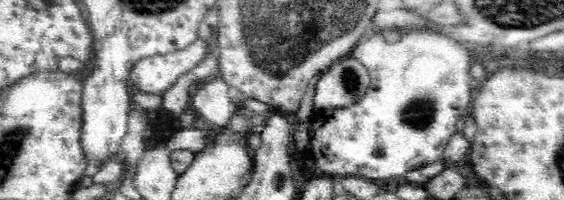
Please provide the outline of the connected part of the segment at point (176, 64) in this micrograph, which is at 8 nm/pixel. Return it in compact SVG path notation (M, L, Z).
M199 38L183 50L165 55L145 56L133 64L129 79L133 86L146 93L163 94L178 78L205 58L209 46Z

